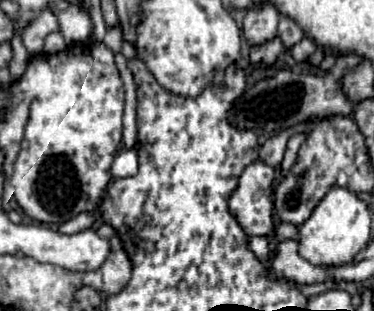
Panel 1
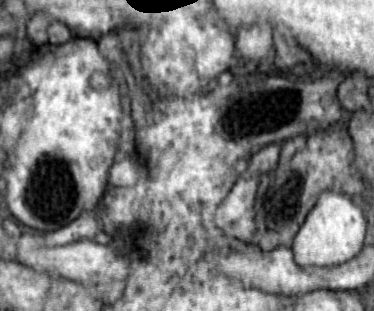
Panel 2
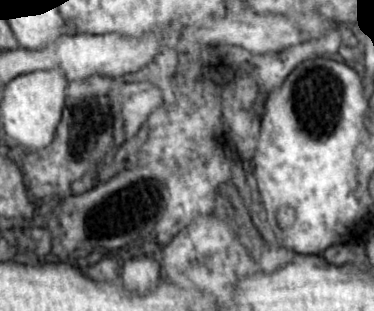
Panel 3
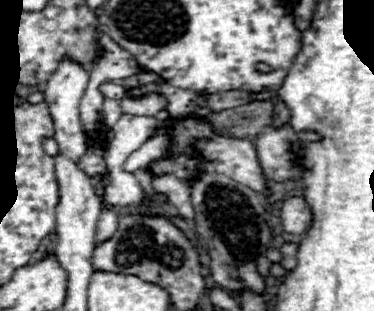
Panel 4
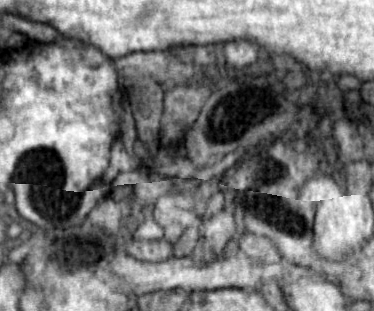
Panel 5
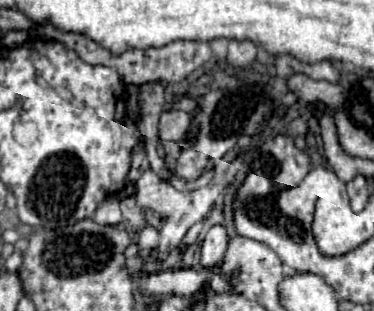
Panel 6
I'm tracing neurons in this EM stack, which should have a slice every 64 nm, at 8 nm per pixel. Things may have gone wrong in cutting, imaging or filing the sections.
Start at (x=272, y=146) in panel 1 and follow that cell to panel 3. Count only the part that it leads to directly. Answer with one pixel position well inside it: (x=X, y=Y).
(x=133, y=143)

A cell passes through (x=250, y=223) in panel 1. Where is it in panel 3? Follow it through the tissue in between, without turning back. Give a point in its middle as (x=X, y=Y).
(x=138, y=100)

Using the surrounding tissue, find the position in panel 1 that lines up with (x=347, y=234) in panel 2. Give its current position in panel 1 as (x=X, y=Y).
(x=352, y=226)

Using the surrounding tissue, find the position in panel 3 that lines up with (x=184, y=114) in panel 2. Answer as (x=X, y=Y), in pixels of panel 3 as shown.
(x=197, y=196)

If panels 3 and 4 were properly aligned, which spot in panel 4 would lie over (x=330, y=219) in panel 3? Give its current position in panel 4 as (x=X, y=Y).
(x=267, y=21)

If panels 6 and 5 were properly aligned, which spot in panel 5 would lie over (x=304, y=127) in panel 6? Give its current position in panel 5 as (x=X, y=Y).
(x=304, y=131)

